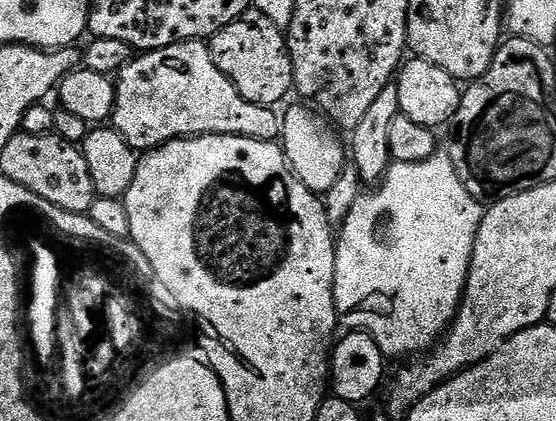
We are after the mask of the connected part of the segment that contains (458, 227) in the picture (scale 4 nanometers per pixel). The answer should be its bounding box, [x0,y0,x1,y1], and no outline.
[335,152,485,359]

